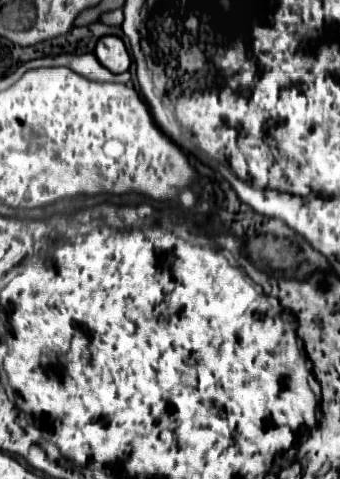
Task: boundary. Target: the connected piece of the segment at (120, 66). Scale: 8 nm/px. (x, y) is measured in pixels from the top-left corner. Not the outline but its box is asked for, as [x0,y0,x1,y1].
[95,35,131,73]

